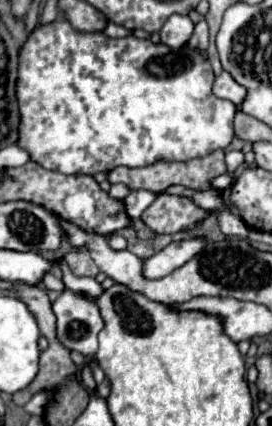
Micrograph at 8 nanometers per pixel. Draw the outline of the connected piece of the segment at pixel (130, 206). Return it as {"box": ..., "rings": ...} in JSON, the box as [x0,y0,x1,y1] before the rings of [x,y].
{"box":[123,191,155,219],"rings":[[[133,191],[131,195],[127,195],[127,197],[123,199],[127,217],[131,217],[131,219],[139,219],[141,213],[153,203],[153,199],[155,199],[155,195],[149,193],[149,191]]]}

